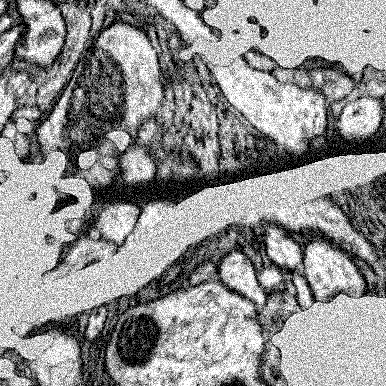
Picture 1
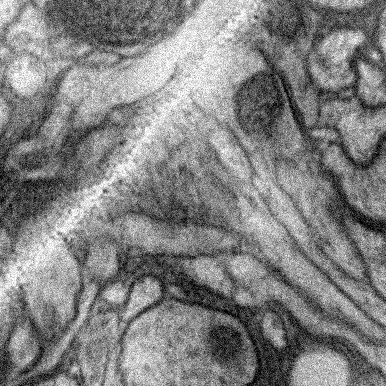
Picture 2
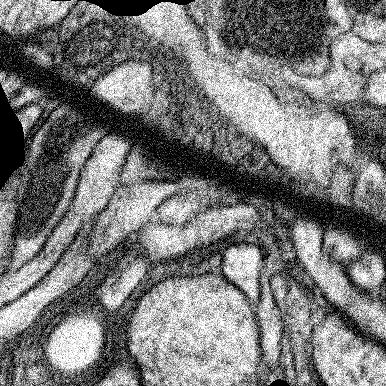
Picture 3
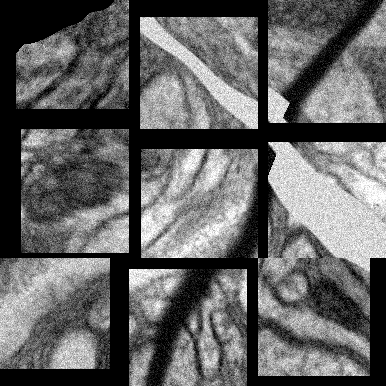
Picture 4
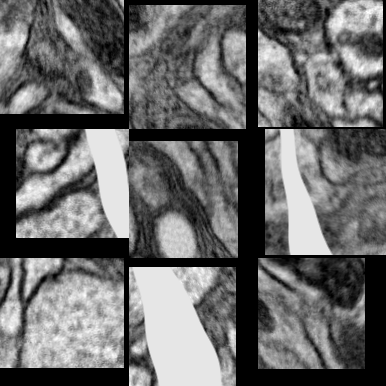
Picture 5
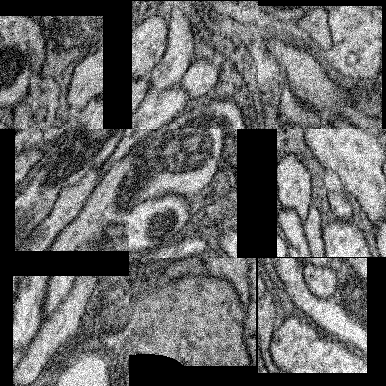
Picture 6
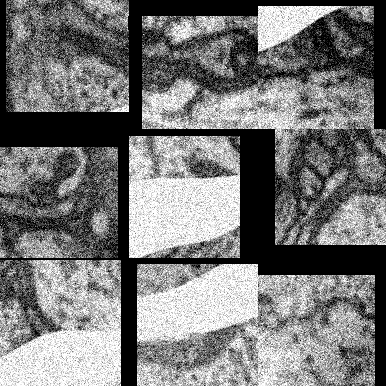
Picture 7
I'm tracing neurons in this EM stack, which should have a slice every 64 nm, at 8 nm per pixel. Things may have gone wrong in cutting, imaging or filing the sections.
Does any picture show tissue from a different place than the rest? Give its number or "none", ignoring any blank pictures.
7

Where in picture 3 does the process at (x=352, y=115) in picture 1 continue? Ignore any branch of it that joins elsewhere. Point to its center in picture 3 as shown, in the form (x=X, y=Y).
(x=385, y=87)

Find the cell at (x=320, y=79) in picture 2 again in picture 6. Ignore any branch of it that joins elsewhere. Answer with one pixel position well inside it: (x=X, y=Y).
(x=4, y=47)

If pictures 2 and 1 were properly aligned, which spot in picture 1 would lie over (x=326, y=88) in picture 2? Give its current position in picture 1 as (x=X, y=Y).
(x=39, y=62)

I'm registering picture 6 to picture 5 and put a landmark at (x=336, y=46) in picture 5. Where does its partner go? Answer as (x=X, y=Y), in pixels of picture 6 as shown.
(x=35, y=69)

